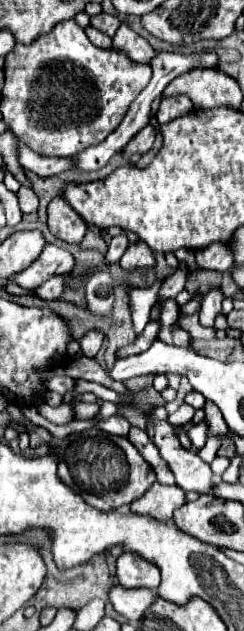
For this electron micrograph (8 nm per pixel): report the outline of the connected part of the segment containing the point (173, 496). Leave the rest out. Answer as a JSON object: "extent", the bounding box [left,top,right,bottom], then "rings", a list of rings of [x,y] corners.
{"extent":[131,482,185,520],"rings":[[[155,482],[141,498],[131,504],[131,512],[145,514],[155,520],[171,520],[173,512],[185,504],[185,490],[179,486],[163,486]]]}

